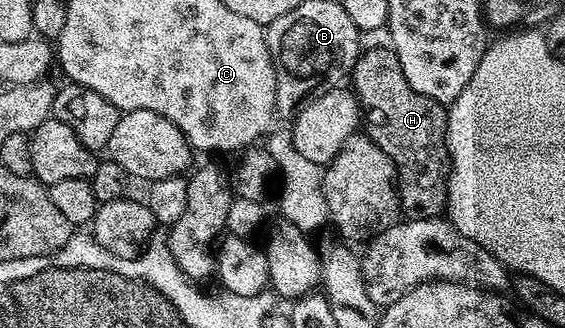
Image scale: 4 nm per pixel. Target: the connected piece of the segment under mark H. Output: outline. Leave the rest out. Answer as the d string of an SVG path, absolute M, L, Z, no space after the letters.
M390 46L371 47L360 54L355 70L349 76L363 112L365 134L393 161L397 172L399 206L410 219L433 219L444 214L447 207L447 111L444 104L433 101L405 81L401 61Z

